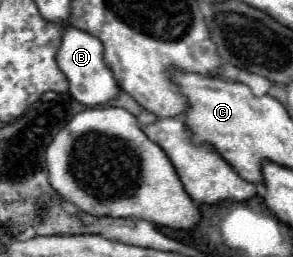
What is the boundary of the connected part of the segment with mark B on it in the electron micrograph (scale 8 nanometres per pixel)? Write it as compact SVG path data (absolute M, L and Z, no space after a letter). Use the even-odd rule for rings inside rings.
M66 28L62 34L62 46L58 50L58 66L70 82L70 96L84 106L100 106L114 100L120 94L120 86L112 76L112 68L104 64L104 46L96 36L82 32L78 28Z

